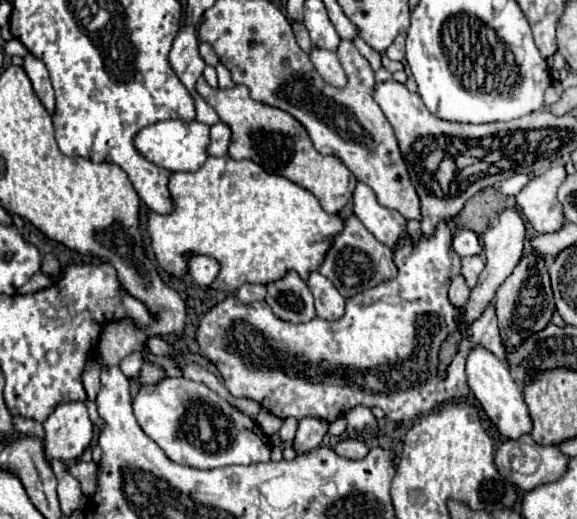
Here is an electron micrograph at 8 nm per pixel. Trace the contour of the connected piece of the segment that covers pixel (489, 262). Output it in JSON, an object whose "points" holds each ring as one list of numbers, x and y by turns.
{"points":[[510,206,506,208,500,216,498,216,498,224,488,228,488,232,482,234,482,244,484,244,484,256,486,256,486,268,480,274,480,280,476,284,476,288,470,294,468,304,462,310,462,318,460,322,470,322,474,318,478,318,482,314,482,310,494,300,494,294,498,290,498,286,504,282,504,278,512,272,512,268,516,266,516,262,520,260,522,252,524,252,524,240,526,240,526,222,522,220,522,214,518,212,518,208]]}

